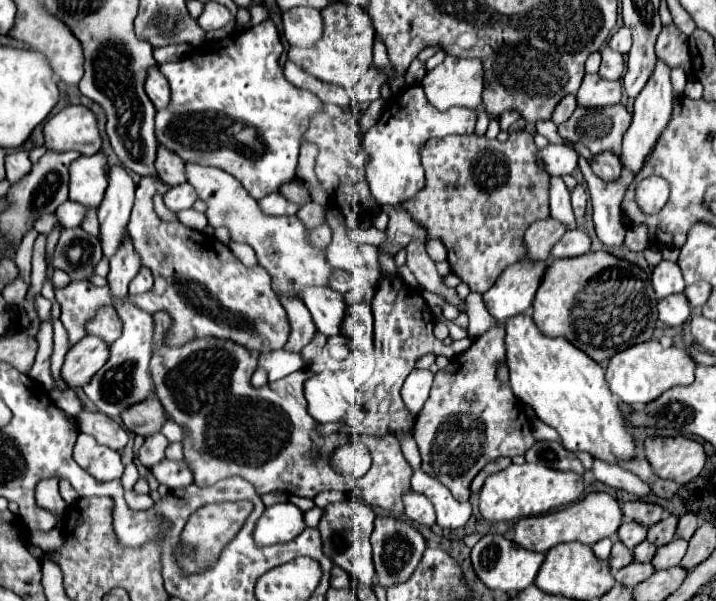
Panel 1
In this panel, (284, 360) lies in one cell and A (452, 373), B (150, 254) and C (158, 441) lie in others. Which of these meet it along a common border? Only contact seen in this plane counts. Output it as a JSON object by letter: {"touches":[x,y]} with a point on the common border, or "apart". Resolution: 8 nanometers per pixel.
{"A":"apart","B":{"touches":[271,351]},"C":"apart"}

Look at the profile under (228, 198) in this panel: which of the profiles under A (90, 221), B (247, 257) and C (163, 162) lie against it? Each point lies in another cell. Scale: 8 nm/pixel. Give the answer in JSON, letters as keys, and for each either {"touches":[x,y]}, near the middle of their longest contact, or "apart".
{"A":"apart","B":{"touches":[249,246]},"C":{"touches":[183,173]}}

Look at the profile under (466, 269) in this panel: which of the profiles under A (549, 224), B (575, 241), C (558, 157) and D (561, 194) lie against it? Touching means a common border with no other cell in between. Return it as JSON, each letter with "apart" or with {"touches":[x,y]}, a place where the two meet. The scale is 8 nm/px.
{"A":{"touches":[525,233]},"B":"apart","C":{"touches":[541,165]},"D":{"touches":[548,196]}}

